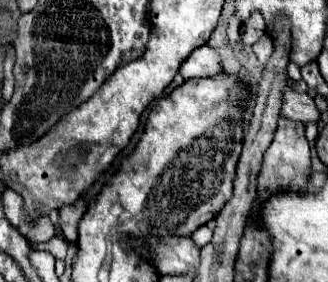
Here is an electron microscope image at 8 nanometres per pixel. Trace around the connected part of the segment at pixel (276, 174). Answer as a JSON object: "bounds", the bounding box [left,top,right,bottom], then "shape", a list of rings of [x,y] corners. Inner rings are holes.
{"bounds":[258,119,310,199],"shape":[[[278,119],[278,129],[270,147],[264,151],[262,167],[258,171],[258,197],[264,199],[274,191],[288,189],[288,191],[304,191],[306,189],[306,175],[310,175],[310,145],[304,137],[304,125],[294,123],[288,119]]]}

